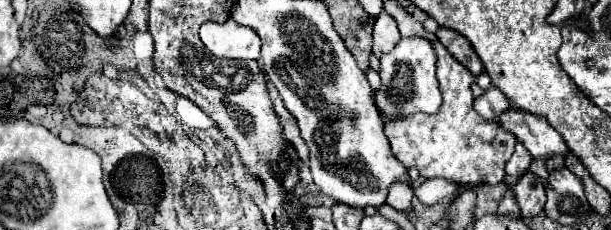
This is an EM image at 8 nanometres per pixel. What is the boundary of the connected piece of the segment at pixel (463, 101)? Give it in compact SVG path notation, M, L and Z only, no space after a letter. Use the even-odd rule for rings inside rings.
M438 40L432 42L432 48L438 56L438 82L440 92L444 96L442 108L438 114L412 114L400 120L386 120L384 132L390 140L392 154L408 168L418 168L420 176L424 178L448 178L462 186L476 186L476 184L498 184L504 180L504 164L514 152L516 138L506 130L500 130L496 122L484 120L472 106L474 96L470 84L474 76L460 66L440 46Z

